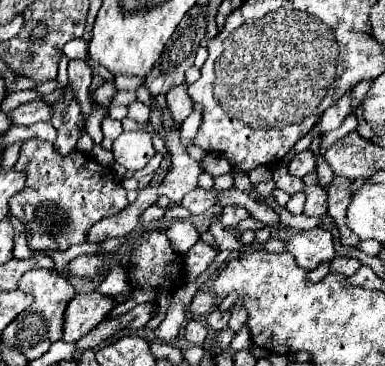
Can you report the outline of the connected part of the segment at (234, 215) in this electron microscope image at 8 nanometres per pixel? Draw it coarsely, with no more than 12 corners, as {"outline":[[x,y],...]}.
{"outline":[[226,205],[222,209],[222,225],[236,229],[236,225],[250,217],[244,207]]}

